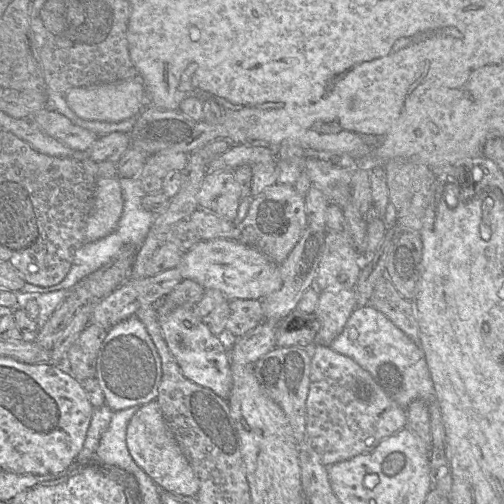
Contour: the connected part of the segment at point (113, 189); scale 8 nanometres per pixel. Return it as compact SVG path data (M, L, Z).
M97 178L93 209L88 217L85 242L99 240L113 232L123 212L123 195L119 178Z

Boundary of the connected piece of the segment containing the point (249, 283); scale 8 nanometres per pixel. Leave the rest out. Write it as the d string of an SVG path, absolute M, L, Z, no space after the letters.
M221 238L196 243L184 253L177 268L183 280L194 280L205 290L219 290L229 300L261 300L280 289L282 279L279 265L252 246Z

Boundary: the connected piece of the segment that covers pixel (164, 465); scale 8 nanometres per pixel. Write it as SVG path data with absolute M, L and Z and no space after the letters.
M156 401L140 406L126 429L126 445L134 462L163 490L195 496L199 480L168 428Z

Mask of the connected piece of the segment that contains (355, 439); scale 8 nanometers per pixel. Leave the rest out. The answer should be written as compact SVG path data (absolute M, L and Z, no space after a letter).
M328 346L311 347L305 439L325 466L372 452L379 443L407 426L407 409L399 406L353 359Z

